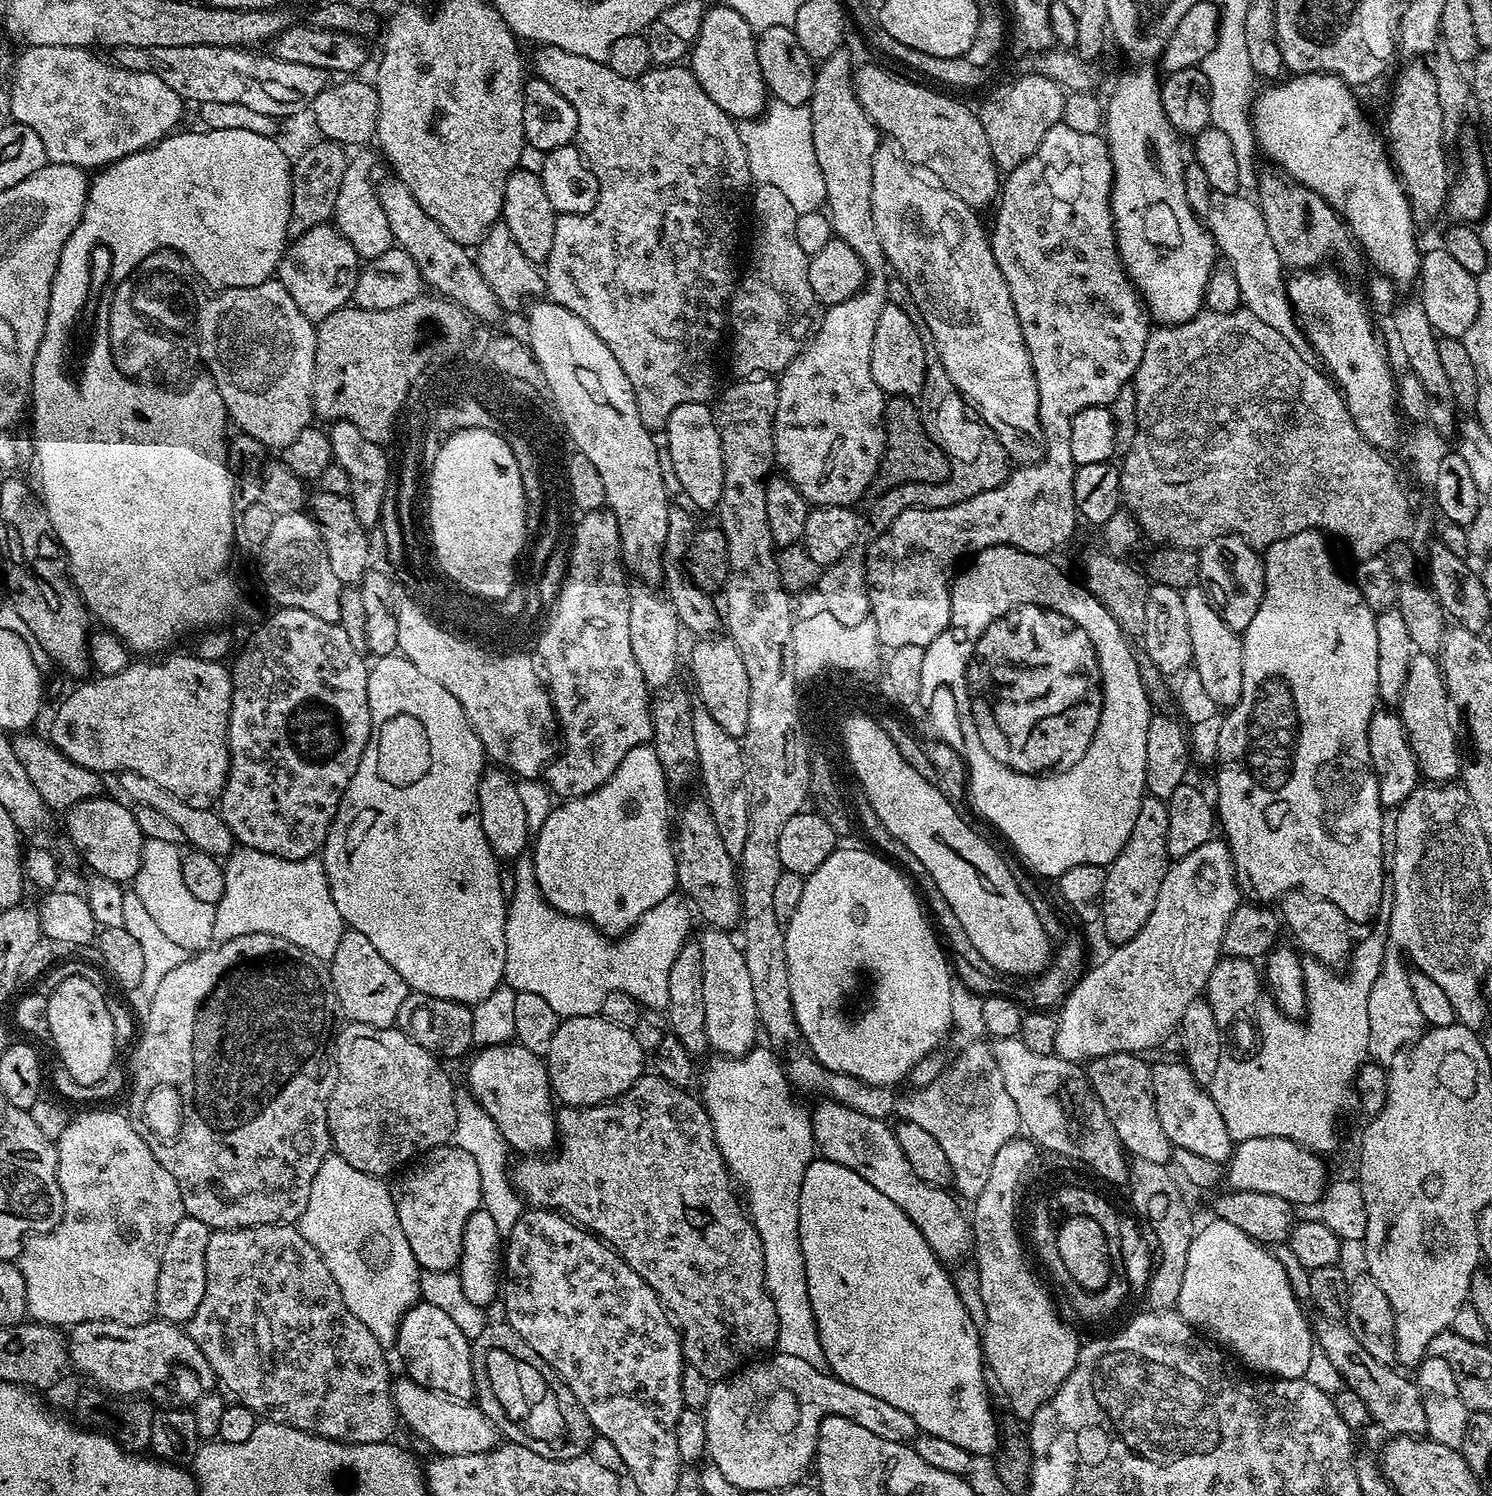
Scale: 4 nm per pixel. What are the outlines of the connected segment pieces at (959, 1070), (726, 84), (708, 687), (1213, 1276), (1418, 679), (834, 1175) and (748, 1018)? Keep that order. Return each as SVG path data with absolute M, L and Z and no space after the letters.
M987 1043L966 1045L934 1082L908 1094L905 1100L903 1097L899 1101L899 1115L922 1126L922 1130L930 1130L930 1134L938 1138L938 1146L942 1146L946 1158L950 1158L955 1191L968 1198L982 1194L998 1150L1002 1150L1006 1142L1017 1139L1022 1128L1018 1106L1014 1106L1014 1098L1006 1094L991 1047Z
M712 6L705 11L702 30L690 48L690 67L692 73L698 78L702 90L706 90L706 94L716 105L737 122L750 120L761 115L766 107L766 89L762 70L758 66L756 38L757 33L748 24L746 18L742 18L741 14L730 8Z
M712 634L695 641L692 648L695 695L726 734L740 738L746 730L746 722L750 722L750 678L746 678L746 665L742 663L742 654L738 654L738 646L734 646L732 639L721 636Z
M1213 1219L1211 1223L1197 1231L1190 1246L1186 1275L1182 1277L1182 1290L1176 1303L1178 1315L1205 1333L1213 1332L1221 1340L1221 1345L1229 1344L1246 1363L1261 1368L1264 1371L1261 1373L1282 1380L1304 1378L1314 1341L1283 1262L1272 1259L1268 1253L1271 1251L1265 1245L1257 1244L1242 1230L1225 1224L1223 1220Z
M1417 651L1410 662L1410 674L1406 674L1398 715L1416 755L1419 775L1428 782L1452 782L1460 774L1462 748L1458 740L1456 744L1456 732L1452 729L1448 708L1448 687L1444 685L1444 674L1437 657Z
M816 1158L805 1172L800 1191L800 1245L802 1258L805 1259L810 1306L816 1319L816 1329L818 1338L822 1342L822 1350L826 1350L828 1372L842 1382L856 1386L867 1394L874 1394L875 1398L882 1398L883 1401L896 1406L898 1410L905 1411L914 1420L920 1432L946 1438L946 1442L954 1442L954 1446L962 1446L962 1450L971 1452L973 1457L991 1457L1000 1445L1000 1433L998 1416L997 1413L992 1413L992 1404L988 1401L988 1388L984 1385L986 1361L982 1347L982 1332L977 1321L976 1324L972 1321L963 1298L956 1293L956 1288L952 1285L947 1270L944 1269L947 1267L932 1252L932 1247L926 1242L918 1226L914 1226L914 1222L910 1222L908 1215L898 1206L894 1206L894 1202L890 1202L886 1194L878 1194L878 1190L874 1190L870 1182L854 1174L854 1170L823 1158Z
M708 930L705 936L698 940L702 950L702 998L706 1002L706 1034L709 1045L721 1057L743 1056L753 1049L758 1040L758 1021L754 1006L754 990L750 990L750 970L746 970L744 954L739 943L731 940L724 930Z

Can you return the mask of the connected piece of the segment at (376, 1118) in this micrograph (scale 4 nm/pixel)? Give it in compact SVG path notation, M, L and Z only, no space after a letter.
M351 1022L345 1025L334 1036L336 1081L328 1099L328 1133L332 1136L335 1155L350 1162L354 1170L384 1178L387 1172L395 1173L399 1164L407 1165L421 1154L445 1147L453 1139L458 1095L452 1089L451 1078L440 1069L441 1061L432 1053L422 1050L422 1046L410 1042L410 1038L406 1038L399 1028L375 1028Z

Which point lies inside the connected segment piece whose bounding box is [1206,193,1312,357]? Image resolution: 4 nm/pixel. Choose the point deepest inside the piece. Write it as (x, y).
(1237, 226)

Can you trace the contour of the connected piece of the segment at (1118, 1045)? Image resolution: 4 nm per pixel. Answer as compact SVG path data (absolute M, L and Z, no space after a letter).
M1213 838L1207 840L1202 846L1196 850L1192 850L1190 854L1181 857L1175 861L1164 875L1162 887L1159 890L1158 901L1155 903L1154 910L1151 912L1150 918L1147 919L1146 925L1135 935L1129 943L1117 945L1112 954L1104 959L1093 969L1087 969L1083 976L1080 977L1079 983L1076 984L1074 990L1064 1000L1058 1014L1057 1024L1058 1034L1055 1035L1055 1055L1060 1056L1064 1060L1072 1063L1079 1063L1089 1060L1094 1056L1105 1056L1114 1052L1144 1052L1146 1048L1152 1047L1158 1043L1172 1028L1177 1027L1182 1014L1186 1010L1186 1006L1194 999L1197 999L1207 987L1210 974L1222 954L1221 940L1224 937L1226 922L1229 921L1230 914L1239 903L1242 896L1238 892L1238 886L1234 880L1236 879L1235 864L1232 861L1232 851L1228 847L1227 841L1222 838Z

